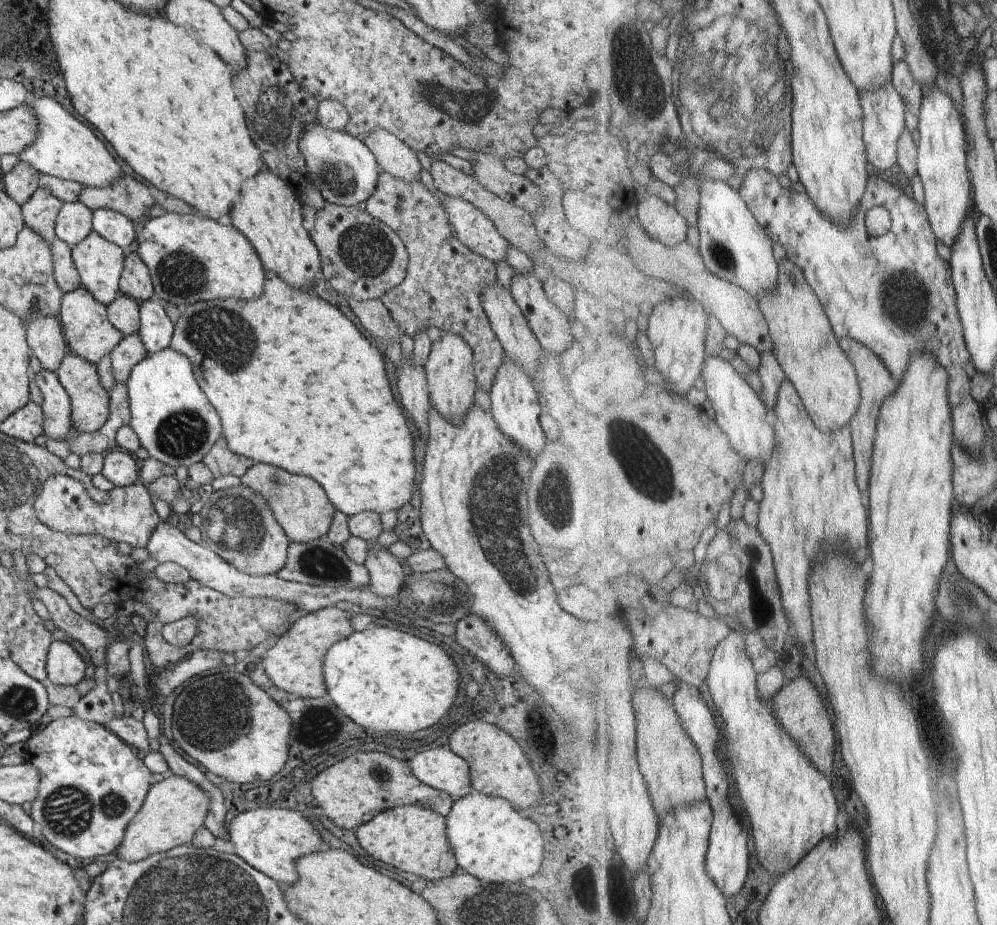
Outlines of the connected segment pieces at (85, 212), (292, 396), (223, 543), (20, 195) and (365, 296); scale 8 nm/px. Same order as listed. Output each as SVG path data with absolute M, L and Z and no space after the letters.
M78 201L64 203L56 220L55 237L70 248L76 247L76 244L93 232L92 216L93 212Z
M268 275L265 278L263 283L263 292L259 298L254 300L216 300L216 301L205 301L202 303L194 304L193 306L188 306L182 310L182 314L176 325L173 328L173 336L171 339L171 350L182 354L188 358L190 362L192 371L194 372L194 377L197 379L198 385L202 388L202 391L206 396L208 396L208 401L211 403L211 406L216 410L216 413L219 415L222 428L222 436L228 442L227 448L235 454L250 458L255 463L261 464L274 464L277 468L282 468L287 472L290 472L292 475L301 475L306 477L311 477L313 480L316 480L317 484L320 484L320 487L325 491L326 497L330 500L330 503L335 508L335 511L343 513L346 517L350 518L353 515L361 514L365 511L386 513L391 510L400 510L404 504L410 503L412 499L412 488L416 483L416 468L415 460L412 453L412 434L410 433L410 428L408 428L408 422L406 422L406 417L404 416L404 410L398 406L398 402L394 400L392 395L392 390L390 389L390 384L388 384L388 378L385 370L386 358L382 357L376 346L372 345L361 333L358 328L350 321L342 312L334 306L333 302L328 302L320 299L315 292L312 290L298 291L297 289L292 289L288 287L288 284L285 284L279 277Z
M240 485L214 491L204 504L202 513L205 514L204 526L201 528L203 544L209 547L219 560L223 559L238 571L252 576L277 575L286 565L290 542L277 524L271 509L267 506L267 501L250 488Z
M21 161L12 168L11 172L2 177L5 191L11 200L22 206L34 195L39 188L40 172L30 164Z
M326 202L324 208L312 211L312 218L310 236L321 259L321 278L328 281L341 295L358 301L381 299L388 290L399 286L406 279L409 257L402 240L381 221L372 219L366 211L362 212L358 207L347 208Z

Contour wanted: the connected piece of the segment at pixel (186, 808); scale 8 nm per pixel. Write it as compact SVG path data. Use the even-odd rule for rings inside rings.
M172 775L162 782L153 783L142 807L129 821L120 845L115 851L118 859L134 863L155 853L191 843L195 833L205 826L209 797L199 785L186 778Z

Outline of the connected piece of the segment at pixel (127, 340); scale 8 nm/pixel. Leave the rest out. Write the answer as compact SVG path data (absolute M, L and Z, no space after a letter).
M137 333L124 337L110 356L115 383L124 383L129 378L131 369L147 356L147 351Z

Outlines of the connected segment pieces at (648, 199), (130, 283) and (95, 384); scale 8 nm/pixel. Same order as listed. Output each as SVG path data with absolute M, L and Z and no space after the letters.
M643 195L636 207L637 220L654 239L670 247L688 240L691 223L676 205L659 195Z
M135 252L125 258L119 281L119 291L120 294L127 295L140 303L155 297L148 268L140 261Z
M68 352L56 374L70 398L71 428L82 433L98 431L107 422L109 416L109 394L100 385L96 365Z

